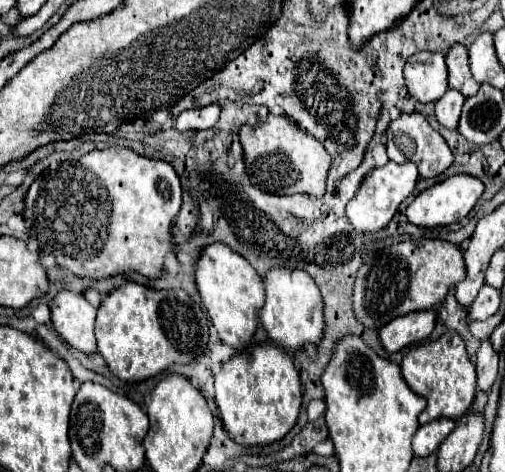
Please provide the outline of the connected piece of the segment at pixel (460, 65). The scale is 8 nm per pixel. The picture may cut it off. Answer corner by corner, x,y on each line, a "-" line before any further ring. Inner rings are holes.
452,45
446,55
448,65
448,85
460,91
464,97
472,97
480,85
474,81
468,67
468,49
464,45

